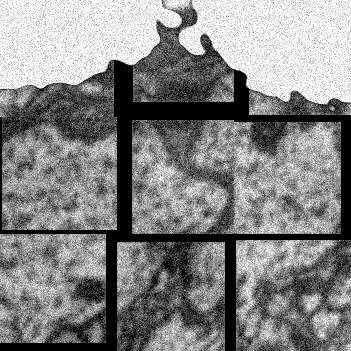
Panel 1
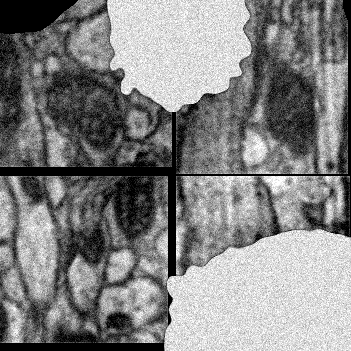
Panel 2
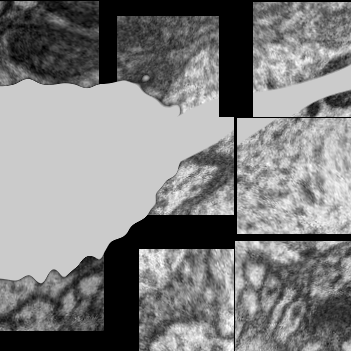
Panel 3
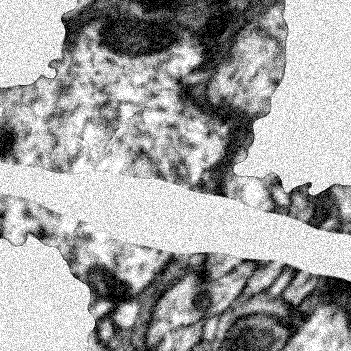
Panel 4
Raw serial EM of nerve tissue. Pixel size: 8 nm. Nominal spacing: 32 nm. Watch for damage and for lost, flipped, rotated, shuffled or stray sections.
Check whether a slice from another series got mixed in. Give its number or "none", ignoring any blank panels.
2

